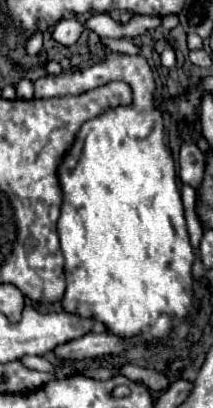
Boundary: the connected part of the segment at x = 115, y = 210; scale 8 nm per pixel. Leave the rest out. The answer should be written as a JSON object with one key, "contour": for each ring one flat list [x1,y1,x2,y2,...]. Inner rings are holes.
{"contour":[[107,51,105,61,95,63,83,71,71,75,45,75,37,79,35,97,39,99,79,95,107,81,129,83,133,93,131,105,109,109,95,119,85,121,57,171,63,189,63,205,57,233,65,257,67,277,63,309,81,317,93,317,95,321,103,321,115,335,139,335,143,341,151,343,155,339,167,339,169,333,175,331,197,305,197,301,193,299,191,279,193,251,185,229,185,209,177,187,175,163,165,143,163,115,155,107,153,71,145,57],[65,165,75,167,65,175]]}

